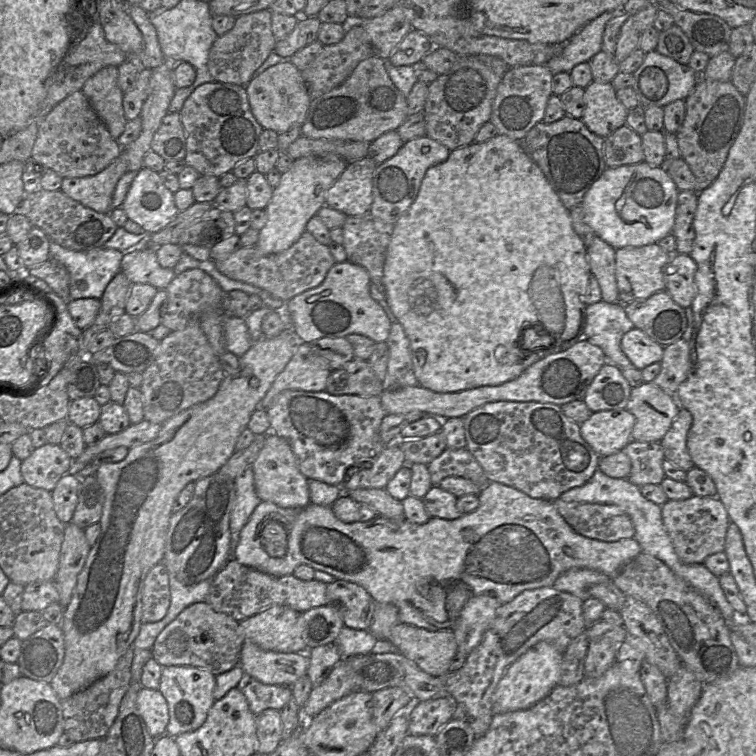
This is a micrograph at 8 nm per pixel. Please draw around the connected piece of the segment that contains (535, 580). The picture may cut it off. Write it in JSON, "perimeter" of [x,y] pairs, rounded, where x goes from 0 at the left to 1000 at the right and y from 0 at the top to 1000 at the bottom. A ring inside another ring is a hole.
{"perimeter":[[[646,638],[632,655],[634,669],[622,679],[611,680],[601,688],[573,685],[561,693],[549,693],[538,687],[519,688],[499,681],[484,690],[455,692],[448,688],[438,669],[425,669],[410,665],[402,672],[372,672],[362,665],[345,663],[336,673],[329,688],[317,702],[316,714],[308,722],[307,738],[317,746],[343,754],[362,763],[386,761],[396,747],[407,747],[415,754],[431,757],[444,767],[456,767],[479,775],[499,798],[520,799],[526,804],[528,821],[567,835],[601,835],[607,813],[620,792],[632,787],[646,787],[656,791],[661,799],[671,799],[696,780],[718,776],[731,776],[735,766],[757,751],[778,753],[794,757],[810,765],[832,742],[848,730],[845,718],[839,713],[823,713],[815,717],[798,717],[775,712],[762,705],[743,685],[731,663],[702,659],[694,652],[657,638]]]}

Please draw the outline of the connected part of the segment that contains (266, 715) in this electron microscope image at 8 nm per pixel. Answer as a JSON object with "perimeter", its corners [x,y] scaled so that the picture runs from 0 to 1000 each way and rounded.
{"perimeter":[[[352,938],[339,947],[340,996],[357,997],[373,980],[372,940]]]}

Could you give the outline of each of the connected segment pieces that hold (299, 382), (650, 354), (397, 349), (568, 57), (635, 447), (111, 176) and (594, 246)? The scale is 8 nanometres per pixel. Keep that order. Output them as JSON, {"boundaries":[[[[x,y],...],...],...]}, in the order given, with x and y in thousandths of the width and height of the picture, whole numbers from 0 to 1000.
{"boundaries":[[[[396,454],[377,488],[368,496],[344,532],[344,540],[353,542],[361,528],[380,516],[426,519],[439,489],[431,475],[411,467],[415,455]]],[[[844,434],[828,439],[820,458],[837,484],[845,489],[864,480],[873,480],[877,474],[878,460]]],[[[528,426],[519,427],[511,455],[515,476],[508,503],[509,516],[554,509],[546,489],[542,452]]],[[[800,16],[795,19],[749,56],[743,70],[722,85],[730,98],[754,97],[762,86],[779,82],[794,69],[796,66],[800,36],[815,17]]],[[[835,582],[824,597],[835,610],[831,635],[840,643],[874,640],[880,632],[878,595],[873,585],[845,585]]],[[[163,197],[146,218],[127,231],[83,235],[79,251],[112,274],[146,283],[153,243],[168,226],[168,205]]],[[[788,311],[782,323],[776,325],[782,365],[791,372],[796,397],[804,401],[816,401],[819,398],[813,365],[813,332],[815,329]]]]}

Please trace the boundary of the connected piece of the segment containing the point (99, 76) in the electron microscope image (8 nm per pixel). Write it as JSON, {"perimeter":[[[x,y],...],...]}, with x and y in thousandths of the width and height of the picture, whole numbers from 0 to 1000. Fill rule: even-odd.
{"perimeter":[[[138,89],[111,110],[107,120],[147,180],[155,185],[168,163],[163,122],[156,112],[156,89]]]}

